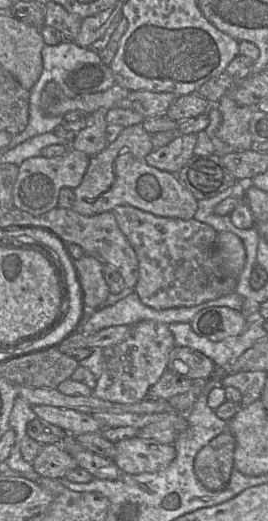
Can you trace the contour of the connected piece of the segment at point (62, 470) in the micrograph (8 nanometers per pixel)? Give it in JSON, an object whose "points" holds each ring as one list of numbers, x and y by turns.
{"points":[[60,444,42,445,38,455,33,460,31,465,34,468,35,472,37,472,39,475,51,479,64,478,69,470,74,469,78,466,73,456,64,451,61,448]]}

